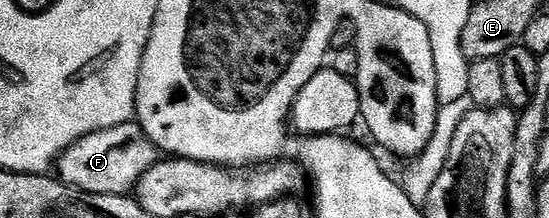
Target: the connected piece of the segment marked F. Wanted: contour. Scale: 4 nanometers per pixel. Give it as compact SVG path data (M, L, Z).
M131 121L82 136L65 148L54 170L59 181L76 190L91 194L127 195L135 191L138 180L157 160L156 145L148 139L142 127Z

